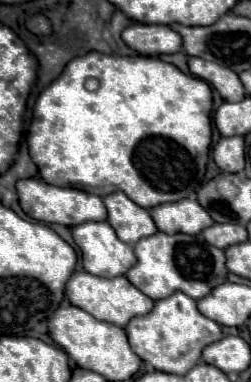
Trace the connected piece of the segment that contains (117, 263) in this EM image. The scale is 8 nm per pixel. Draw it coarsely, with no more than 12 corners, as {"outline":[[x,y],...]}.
{"outline":[[109,222],[73,226],[83,268],[123,276],[137,262]]}

